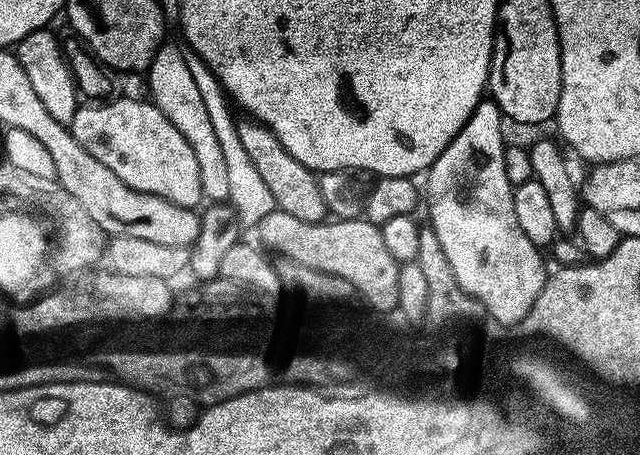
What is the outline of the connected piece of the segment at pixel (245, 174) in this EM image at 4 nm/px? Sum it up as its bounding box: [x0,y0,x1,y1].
[187,52,277,227]

